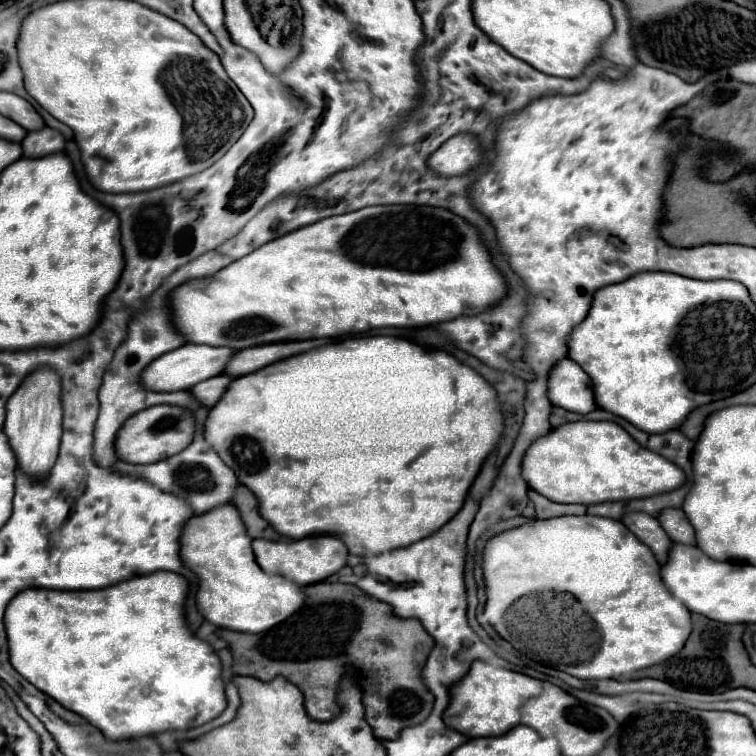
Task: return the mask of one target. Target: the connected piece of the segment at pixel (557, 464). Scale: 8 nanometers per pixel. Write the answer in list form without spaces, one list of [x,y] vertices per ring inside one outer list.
[[[579,420],[567,422],[537,438],[523,454],[521,476],[541,496],[563,504],[599,504],[633,500],[675,490],[685,484],[679,466],[641,448],[619,424]]]

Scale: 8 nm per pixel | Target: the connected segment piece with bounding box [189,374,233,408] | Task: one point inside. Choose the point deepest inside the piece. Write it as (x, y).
(207, 392)

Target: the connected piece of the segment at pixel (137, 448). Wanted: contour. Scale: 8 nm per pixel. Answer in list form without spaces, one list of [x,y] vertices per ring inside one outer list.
[[[151,406],[147,410],[141,410],[139,414],[133,414],[117,432],[115,438],[115,454],[123,462],[131,464],[151,464],[159,462],[159,458],[167,458],[171,454],[177,454],[191,442],[193,434],[193,414],[179,408],[179,406]]]

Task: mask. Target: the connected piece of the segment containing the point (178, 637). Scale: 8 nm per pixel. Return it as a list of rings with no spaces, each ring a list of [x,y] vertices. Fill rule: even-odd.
[[[153,572],[147,576],[137,576],[137,578],[119,582],[115,586],[109,586],[107,590],[73,590],[73,592],[43,590],[43,588],[23,590],[7,606],[7,610],[5,610],[7,618],[3,620],[9,624],[9,640],[7,640],[9,642],[9,662],[25,680],[29,680],[33,686],[37,686],[47,696],[55,698],[67,710],[87,718],[109,740],[135,738],[135,736],[147,736],[147,734],[157,734],[157,732],[165,732],[165,730],[185,730],[191,726],[201,726],[203,722],[217,718],[223,712],[223,706],[227,706],[227,700],[223,694],[219,658],[215,656],[213,648],[207,642],[199,640],[189,630],[189,626],[185,622],[185,616],[183,616],[185,596],[187,596],[187,580],[175,572]]]

